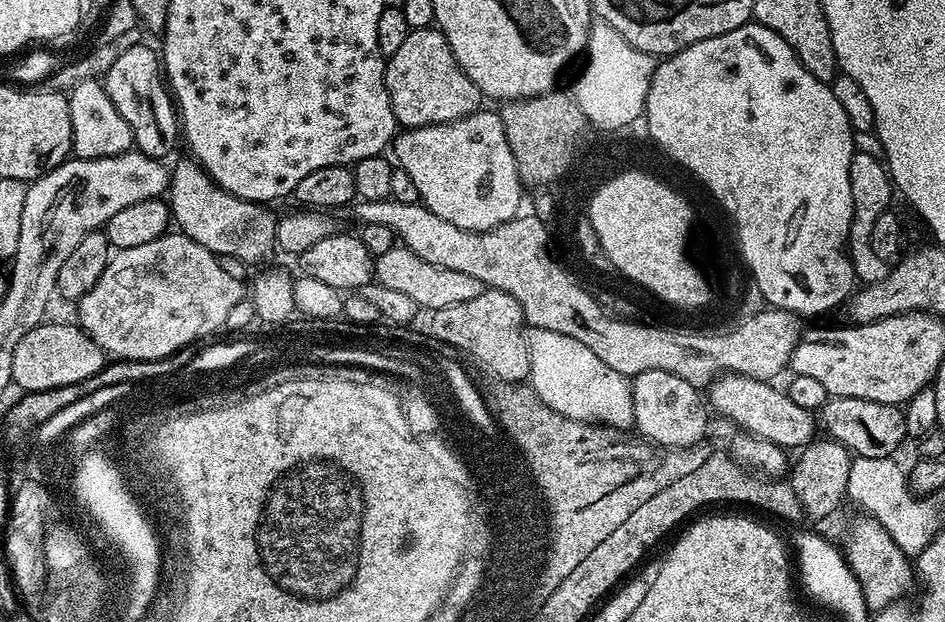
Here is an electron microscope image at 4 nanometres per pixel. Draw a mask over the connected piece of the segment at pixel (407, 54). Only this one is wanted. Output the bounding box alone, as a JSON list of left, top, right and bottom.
[384,27,482,129]

